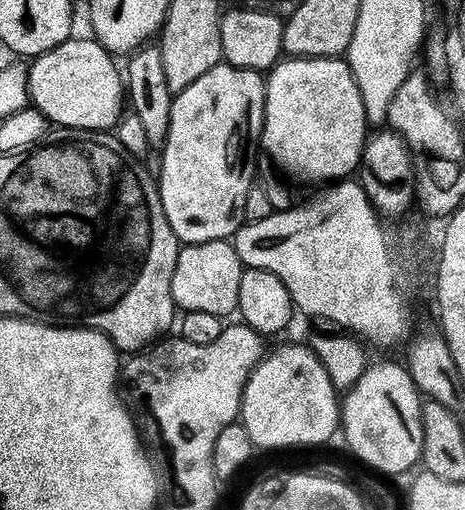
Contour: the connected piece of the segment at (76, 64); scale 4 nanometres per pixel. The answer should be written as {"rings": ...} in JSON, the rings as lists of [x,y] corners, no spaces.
{"rings":[[[93,38],[65,40],[60,46],[29,61],[26,77],[29,103],[43,112],[59,129],[82,128],[85,132],[104,132],[122,116],[124,76],[114,65],[115,57]]]}

